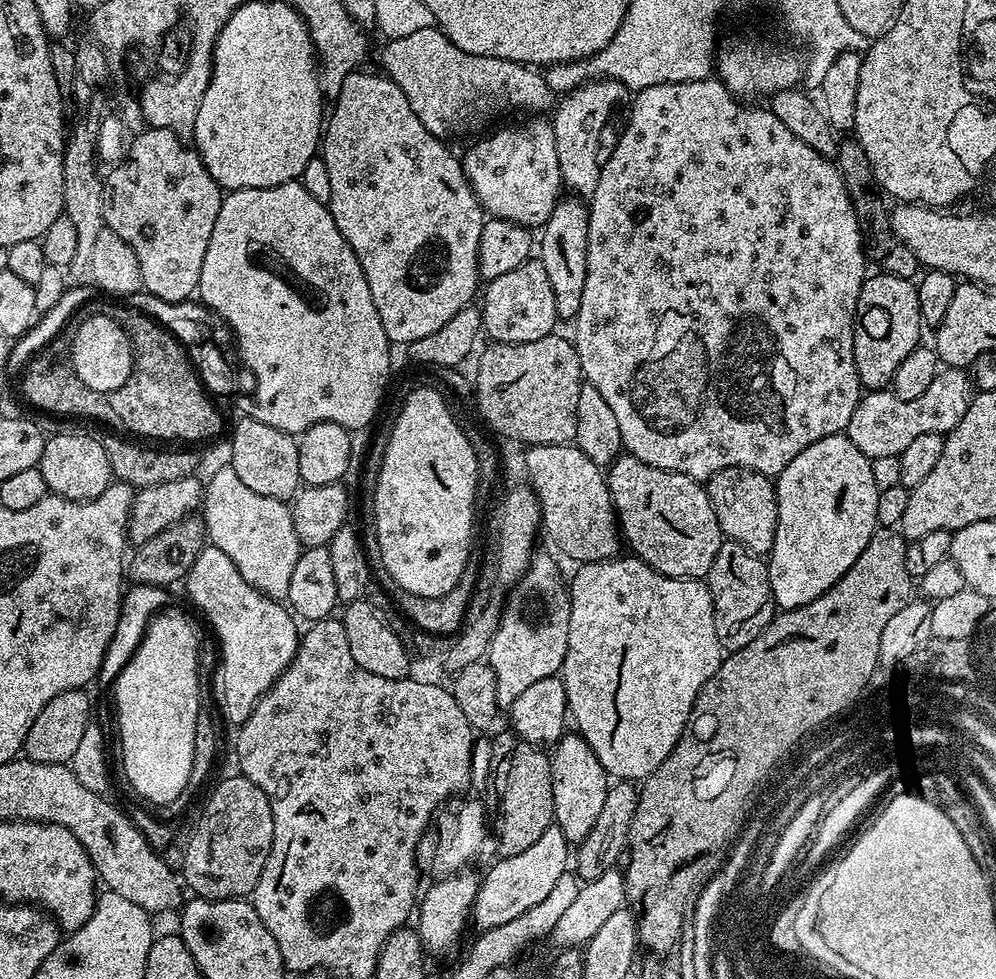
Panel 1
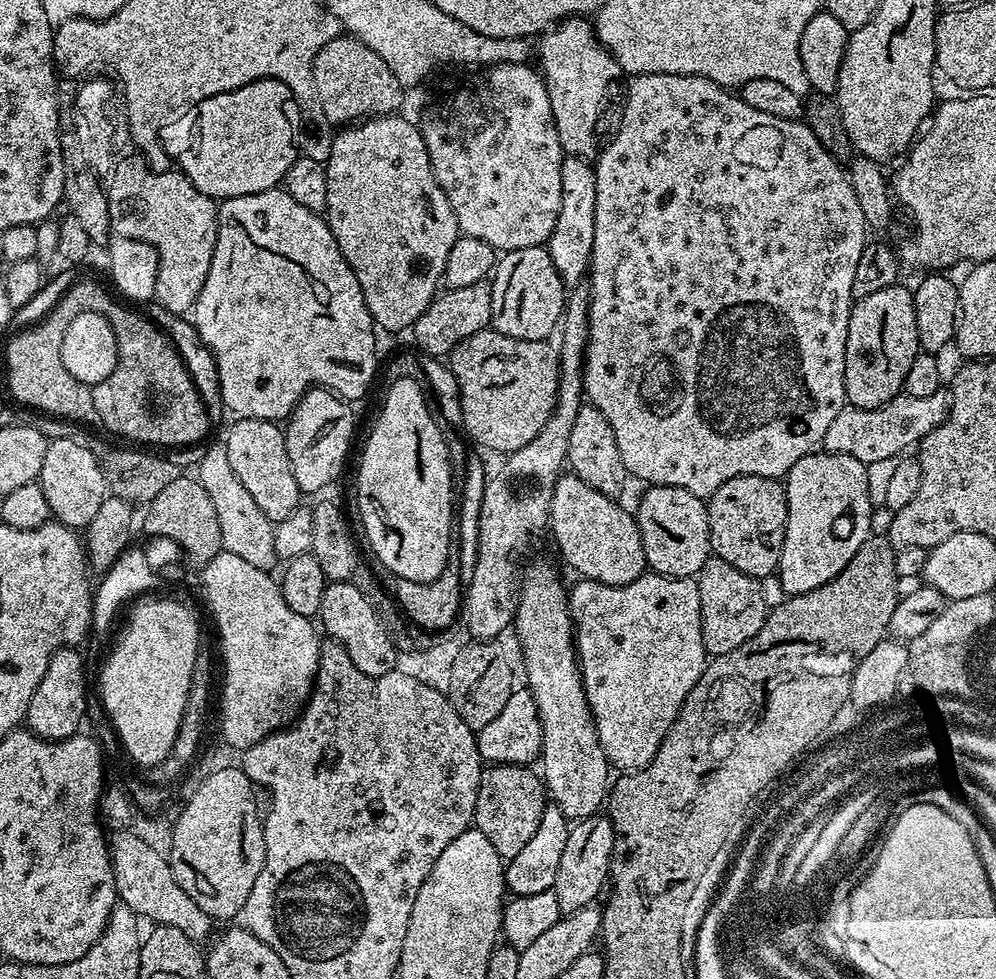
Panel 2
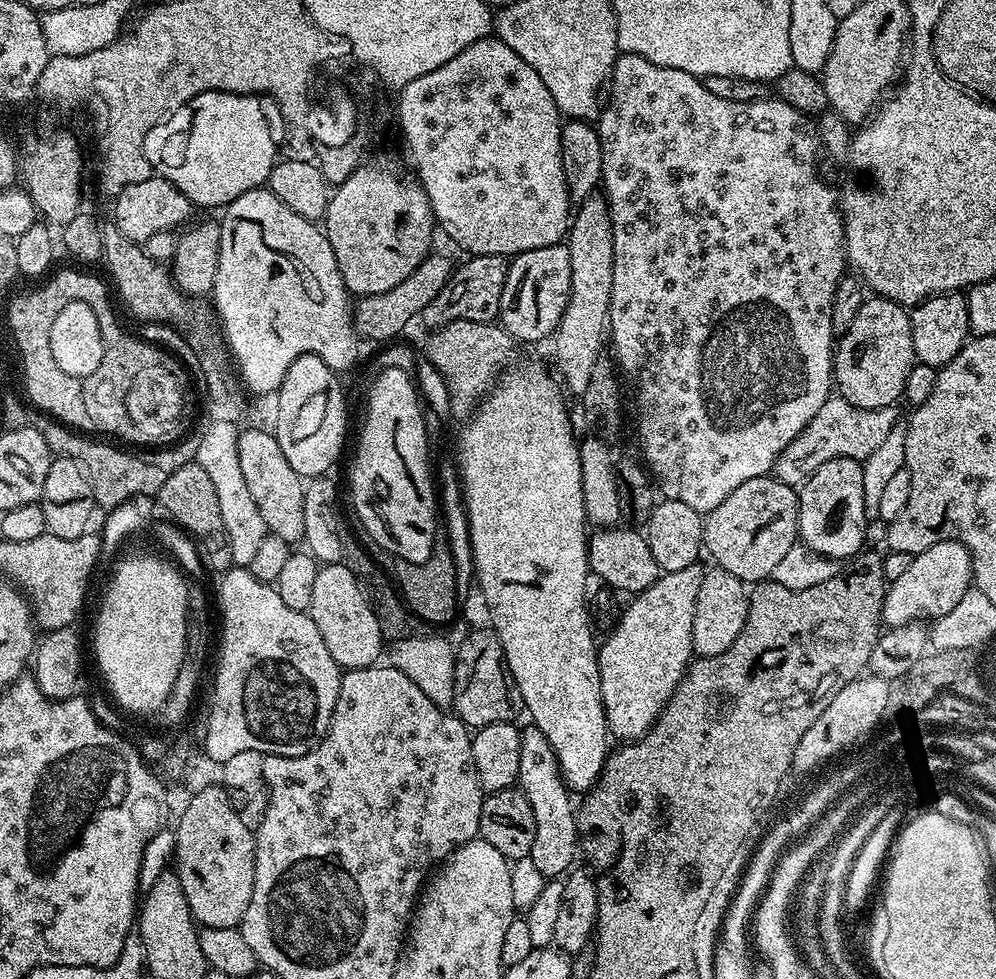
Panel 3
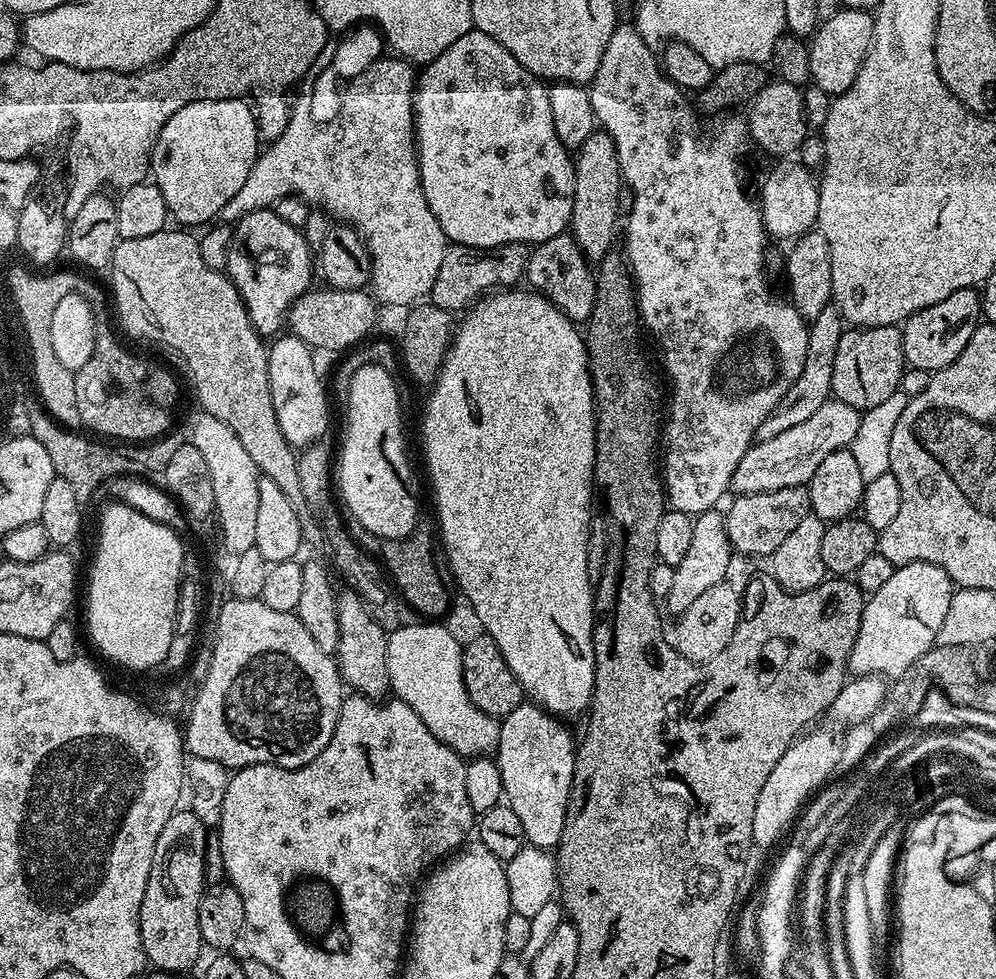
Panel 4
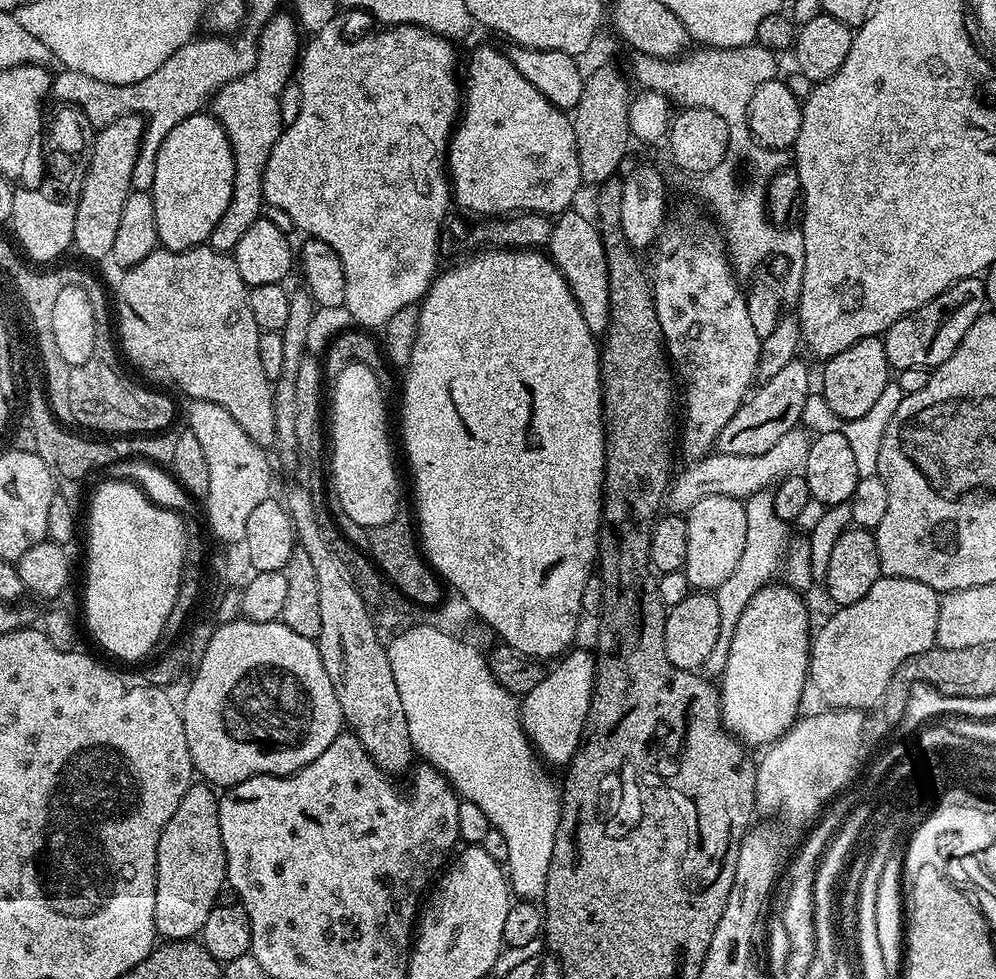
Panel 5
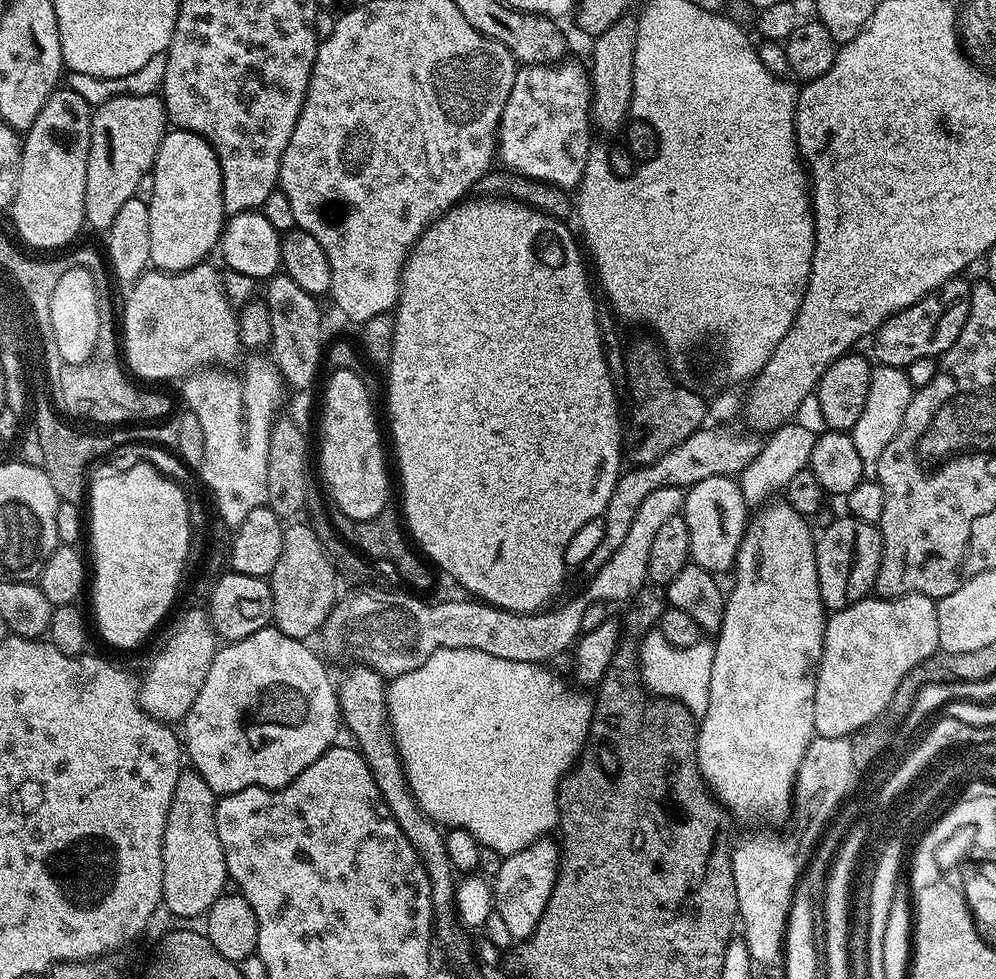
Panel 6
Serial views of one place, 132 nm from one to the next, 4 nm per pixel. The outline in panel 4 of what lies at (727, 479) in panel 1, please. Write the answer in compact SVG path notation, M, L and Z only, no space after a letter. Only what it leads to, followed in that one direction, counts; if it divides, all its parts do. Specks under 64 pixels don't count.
M805 485L786 486L786 490L770 490L762 494L746 494L736 496L733 504L726 508L724 525L728 531L728 540L732 543L733 553L744 556L771 557L778 550L778 546L797 528L798 522L812 512L812 503L808 497L808 489Z

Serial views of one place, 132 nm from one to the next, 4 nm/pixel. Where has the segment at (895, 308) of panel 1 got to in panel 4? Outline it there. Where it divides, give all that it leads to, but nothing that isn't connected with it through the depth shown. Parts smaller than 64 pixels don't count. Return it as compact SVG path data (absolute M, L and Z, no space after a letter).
M895 324L874 326L873 328L849 327L838 342L838 354L834 354L834 378L832 379L832 396L846 402L846 406L854 406L860 413L886 402L890 394L897 392L900 379L904 377L906 361L902 350L902 331Z

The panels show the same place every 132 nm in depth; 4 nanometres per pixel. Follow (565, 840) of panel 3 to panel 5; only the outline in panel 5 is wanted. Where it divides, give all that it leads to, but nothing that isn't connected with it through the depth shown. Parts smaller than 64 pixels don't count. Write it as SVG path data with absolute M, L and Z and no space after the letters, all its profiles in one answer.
M579 646L559 657L545 671L544 677L519 701L520 725L523 726L533 749L545 765L560 764L566 766L572 761L572 755L580 748L584 736L586 718L590 710L590 698L596 681L596 658Z

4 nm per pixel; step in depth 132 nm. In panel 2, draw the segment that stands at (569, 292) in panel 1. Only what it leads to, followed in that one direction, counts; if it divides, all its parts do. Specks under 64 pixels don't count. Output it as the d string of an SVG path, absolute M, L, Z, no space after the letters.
M569 155L561 159L560 169L562 170L562 206L558 210L558 222L550 234L546 247L554 262L554 270L558 270L565 286L580 286L585 283L586 275L592 267L594 206L598 202L596 170L585 157Z

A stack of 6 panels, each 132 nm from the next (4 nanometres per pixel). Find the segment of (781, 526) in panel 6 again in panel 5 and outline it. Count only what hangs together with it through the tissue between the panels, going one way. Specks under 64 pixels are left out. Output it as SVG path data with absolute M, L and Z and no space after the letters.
M771 582L750 598L738 619L718 691L720 719L745 746L776 743L801 715L804 683L810 680L810 628L808 632L804 600L784 582Z

